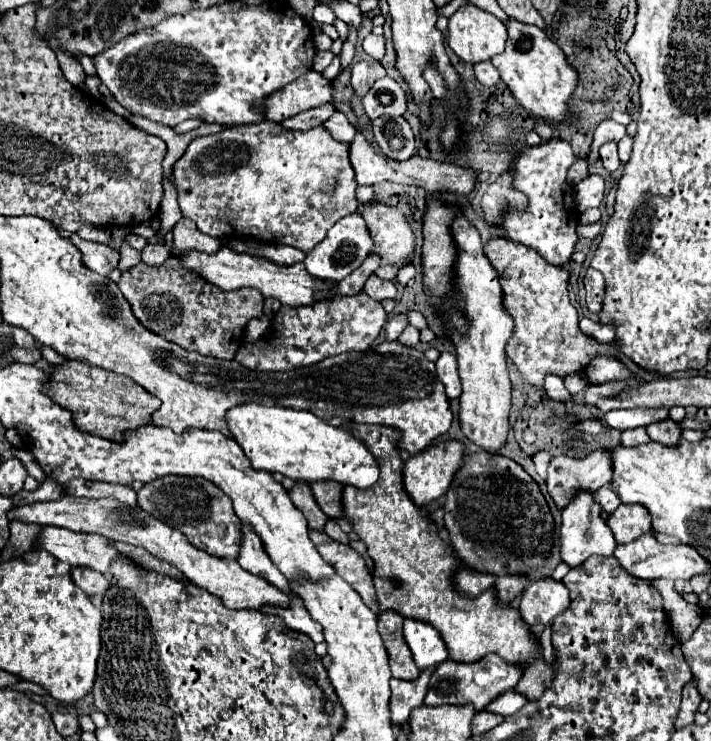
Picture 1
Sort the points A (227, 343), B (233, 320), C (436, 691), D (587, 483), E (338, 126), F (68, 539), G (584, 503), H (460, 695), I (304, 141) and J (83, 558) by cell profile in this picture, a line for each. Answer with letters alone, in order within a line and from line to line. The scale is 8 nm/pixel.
A B
C H
D
E
F J
G
I

